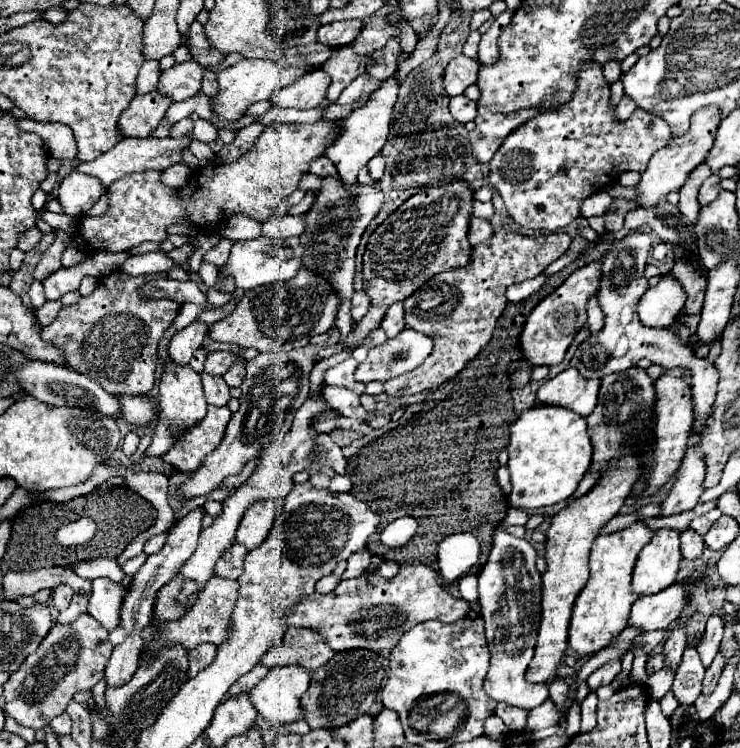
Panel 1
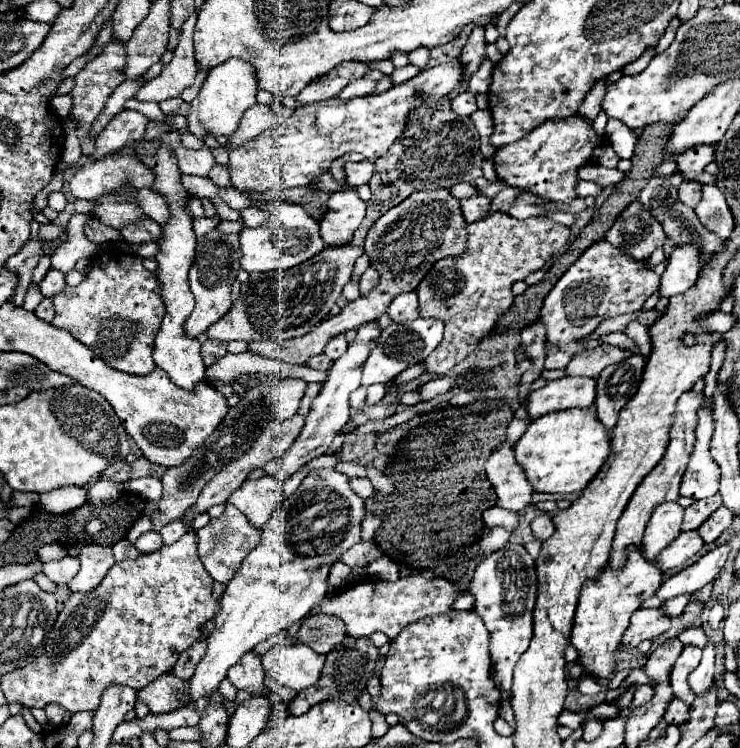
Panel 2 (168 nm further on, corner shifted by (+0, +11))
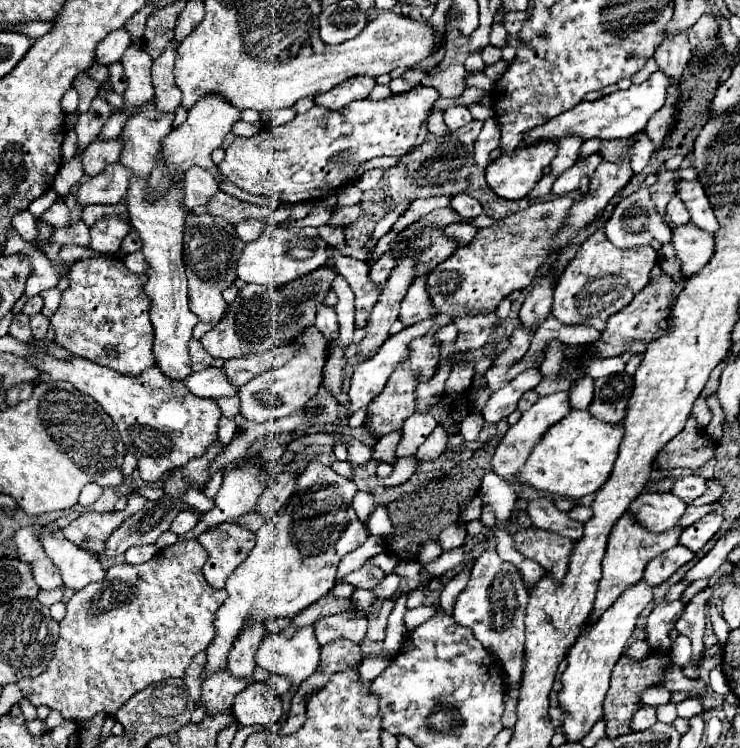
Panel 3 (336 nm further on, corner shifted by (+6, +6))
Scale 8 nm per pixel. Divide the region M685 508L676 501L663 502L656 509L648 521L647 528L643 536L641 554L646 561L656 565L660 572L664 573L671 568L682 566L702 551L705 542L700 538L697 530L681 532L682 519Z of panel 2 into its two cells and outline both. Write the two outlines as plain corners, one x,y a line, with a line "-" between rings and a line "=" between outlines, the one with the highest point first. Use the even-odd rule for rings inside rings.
676,501
663,502
654,509
643,536
641,554
646,561
655,565
658,554
678,538
684,513
685,508
=
697,530
682,531
670,546
658,554
655,565
662,573
671,570
671,568
682,566
701,552
704,544
705,542
700,538

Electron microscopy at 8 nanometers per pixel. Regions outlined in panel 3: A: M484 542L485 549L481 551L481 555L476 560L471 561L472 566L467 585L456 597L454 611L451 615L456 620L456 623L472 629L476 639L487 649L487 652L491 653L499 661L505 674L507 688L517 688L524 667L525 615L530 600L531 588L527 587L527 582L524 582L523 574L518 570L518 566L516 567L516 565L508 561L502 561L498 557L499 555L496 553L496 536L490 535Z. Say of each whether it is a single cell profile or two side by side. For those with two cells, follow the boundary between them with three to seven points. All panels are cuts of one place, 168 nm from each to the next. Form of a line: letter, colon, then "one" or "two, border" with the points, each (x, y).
A: one

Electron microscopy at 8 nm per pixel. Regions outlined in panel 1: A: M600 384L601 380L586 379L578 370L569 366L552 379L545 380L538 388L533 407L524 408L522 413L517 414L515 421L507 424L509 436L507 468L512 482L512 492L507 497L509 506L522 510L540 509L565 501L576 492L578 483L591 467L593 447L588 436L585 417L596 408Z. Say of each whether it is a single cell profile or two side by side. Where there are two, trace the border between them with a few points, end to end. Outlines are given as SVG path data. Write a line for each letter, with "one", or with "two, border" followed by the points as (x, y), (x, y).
A: two, border (535, 404), (557, 404), (562, 407), (569, 407), (584, 417)

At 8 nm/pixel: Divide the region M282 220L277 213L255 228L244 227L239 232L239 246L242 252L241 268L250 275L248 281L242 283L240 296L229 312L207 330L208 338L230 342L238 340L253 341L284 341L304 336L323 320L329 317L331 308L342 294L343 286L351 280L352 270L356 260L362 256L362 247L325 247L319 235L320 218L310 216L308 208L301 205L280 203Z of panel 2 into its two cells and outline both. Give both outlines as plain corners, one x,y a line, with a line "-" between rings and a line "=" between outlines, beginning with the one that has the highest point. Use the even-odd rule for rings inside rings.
280,203
279,207
282,207
282,220
274,213
260,226
244,227
239,232
239,246
243,254
240,265
248,274
288,270
316,256
325,248
319,235
320,218
310,216
308,208
301,205
=
350,245
338,248
325,247
316,256
310,257
310,259
305,260
302,264
288,270
249,274
250,278
248,278
245,284
242,283
240,296
238,296
234,304
232,303
229,312
208,328
208,338
222,340
227,343
231,340
250,343
262,340
292,340
292,338
304,336
314,326
317,326
323,320
327,320
331,308
342,294
343,286
351,280
350,276
352,276
354,264
362,256
362,252
364,252
362,247
357,248
354,246
353,248

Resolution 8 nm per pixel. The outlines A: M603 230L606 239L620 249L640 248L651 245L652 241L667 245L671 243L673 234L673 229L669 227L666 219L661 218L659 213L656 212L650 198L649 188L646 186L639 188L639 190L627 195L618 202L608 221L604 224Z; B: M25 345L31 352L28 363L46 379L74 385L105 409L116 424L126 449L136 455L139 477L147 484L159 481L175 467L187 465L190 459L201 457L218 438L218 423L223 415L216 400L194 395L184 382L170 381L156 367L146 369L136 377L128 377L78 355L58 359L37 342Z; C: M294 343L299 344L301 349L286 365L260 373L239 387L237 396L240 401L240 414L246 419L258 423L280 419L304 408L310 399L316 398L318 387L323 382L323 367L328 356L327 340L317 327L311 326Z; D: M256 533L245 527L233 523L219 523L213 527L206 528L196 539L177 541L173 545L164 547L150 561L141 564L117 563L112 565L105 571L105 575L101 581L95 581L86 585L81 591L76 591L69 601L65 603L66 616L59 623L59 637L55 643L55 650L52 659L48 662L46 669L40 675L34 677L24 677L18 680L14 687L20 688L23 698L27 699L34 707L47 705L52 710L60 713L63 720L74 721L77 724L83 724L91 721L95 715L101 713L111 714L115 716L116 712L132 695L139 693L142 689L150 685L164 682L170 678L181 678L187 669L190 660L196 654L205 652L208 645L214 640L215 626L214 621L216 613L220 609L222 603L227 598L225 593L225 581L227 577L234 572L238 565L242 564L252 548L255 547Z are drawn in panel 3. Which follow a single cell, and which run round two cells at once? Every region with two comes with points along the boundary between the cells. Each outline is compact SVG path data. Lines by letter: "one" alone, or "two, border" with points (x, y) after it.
A: one
B: one
C: one
D: two, border (197, 539), (207, 553), (207, 559), (201, 568), (205, 580), (216, 588), (222, 588)

